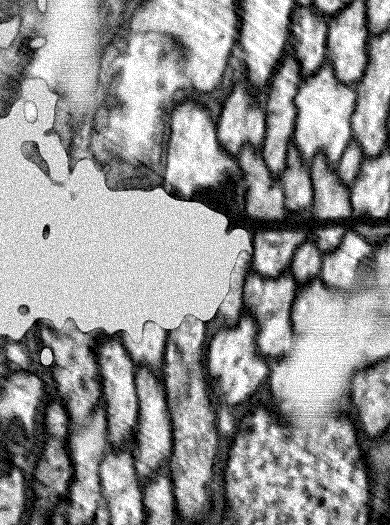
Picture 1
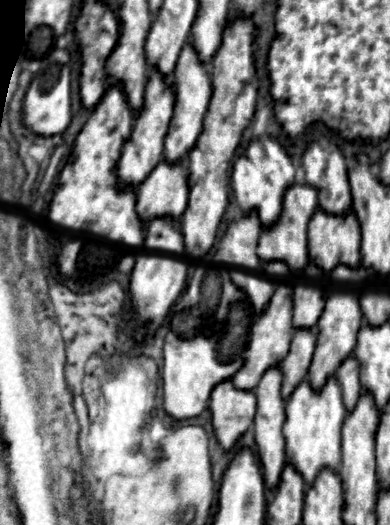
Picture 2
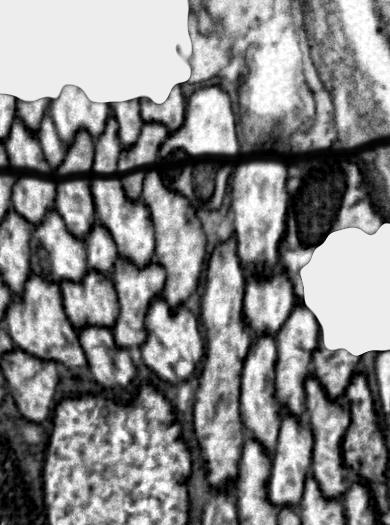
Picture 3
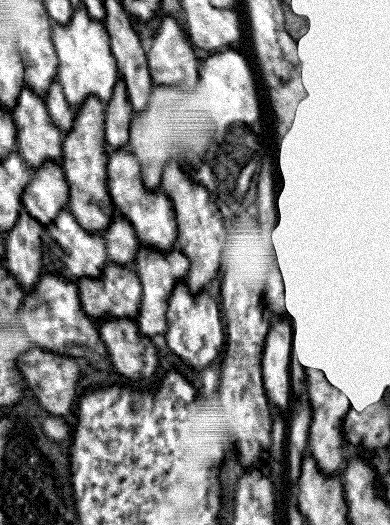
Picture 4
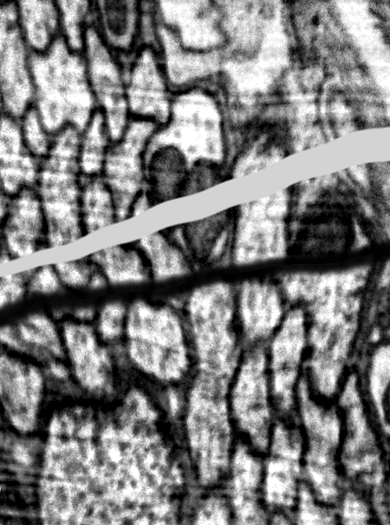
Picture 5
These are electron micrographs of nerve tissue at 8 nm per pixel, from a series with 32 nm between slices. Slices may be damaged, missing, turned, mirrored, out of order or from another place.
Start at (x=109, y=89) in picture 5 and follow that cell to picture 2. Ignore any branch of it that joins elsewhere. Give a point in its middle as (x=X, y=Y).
(x=270, y=443)

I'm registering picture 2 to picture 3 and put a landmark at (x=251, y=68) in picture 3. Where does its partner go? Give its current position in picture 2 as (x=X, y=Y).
(x=137, y=431)

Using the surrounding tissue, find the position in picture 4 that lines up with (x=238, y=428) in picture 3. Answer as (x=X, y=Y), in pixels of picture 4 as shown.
(x=266, y=415)

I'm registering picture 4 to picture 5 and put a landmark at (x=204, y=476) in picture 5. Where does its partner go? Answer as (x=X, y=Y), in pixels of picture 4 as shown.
(x=243, y=446)

